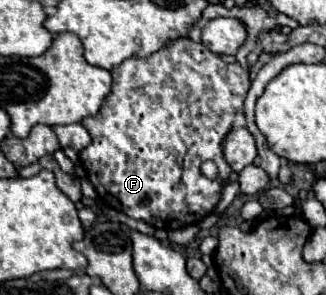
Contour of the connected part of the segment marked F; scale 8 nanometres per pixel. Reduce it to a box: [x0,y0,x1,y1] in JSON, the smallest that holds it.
[79,37,249,229]

